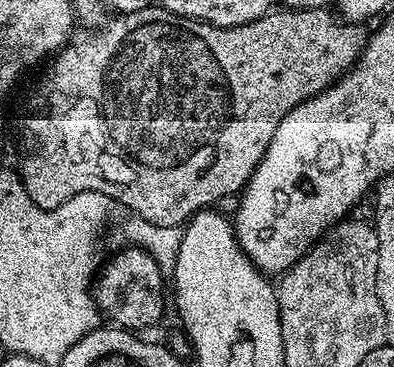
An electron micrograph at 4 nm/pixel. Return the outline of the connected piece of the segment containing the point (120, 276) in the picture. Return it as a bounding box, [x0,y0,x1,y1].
[95,246,167,330]

